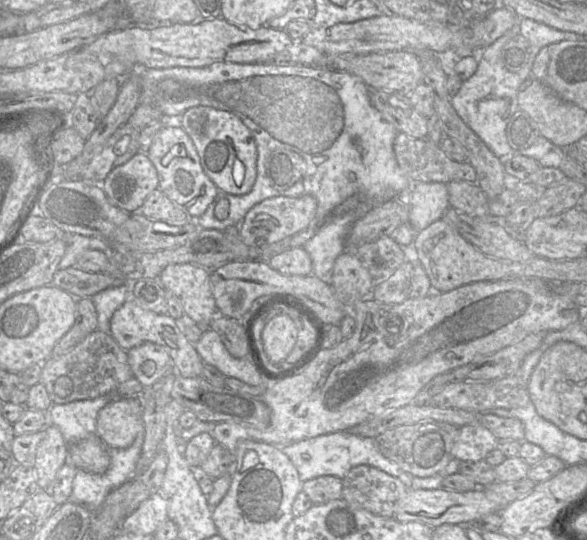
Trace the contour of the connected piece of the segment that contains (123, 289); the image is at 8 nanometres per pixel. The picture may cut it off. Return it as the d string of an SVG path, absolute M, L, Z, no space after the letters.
M131 283L109 287L92 296L98 314L98 330L110 333L110 320L113 313L131 298Z

